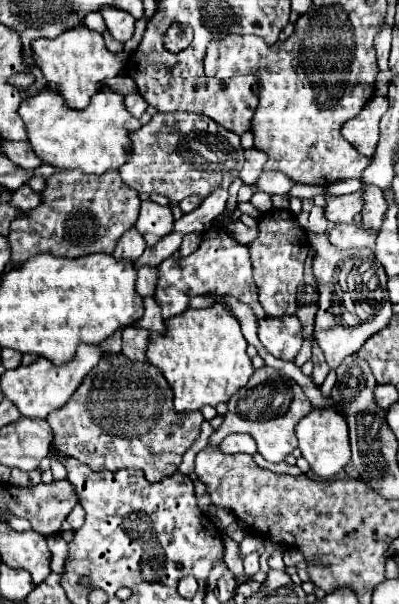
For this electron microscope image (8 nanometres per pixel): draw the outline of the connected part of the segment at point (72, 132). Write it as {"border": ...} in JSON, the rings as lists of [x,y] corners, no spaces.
{"border":[[[45,88],[37,96],[27,98],[21,104],[19,114],[27,124],[29,142],[35,154],[45,164],[63,170],[77,168],[87,174],[105,174],[107,170],[123,166],[131,152],[129,132],[141,128],[141,122],[127,112],[123,94],[111,90],[97,92],[87,108],[75,110],[63,102],[61,94],[57,94],[51,88]]]}

